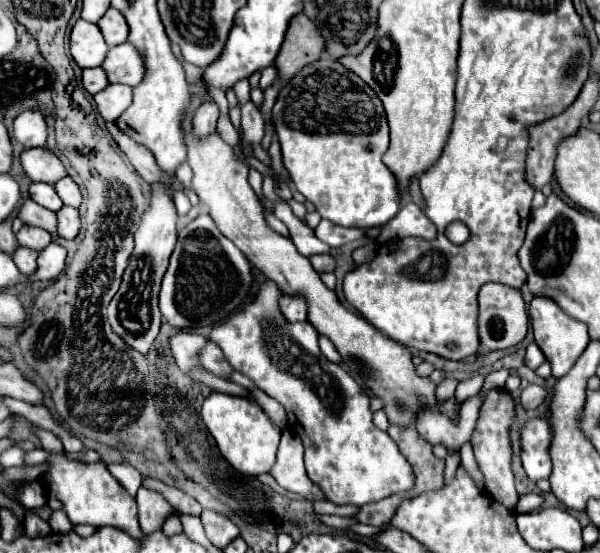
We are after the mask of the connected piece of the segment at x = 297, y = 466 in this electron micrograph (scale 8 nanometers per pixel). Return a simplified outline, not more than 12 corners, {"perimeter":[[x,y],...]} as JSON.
{"perimeter":[[281,433],[271,475],[283,489],[311,503],[327,501],[307,477],[303,443]]}

